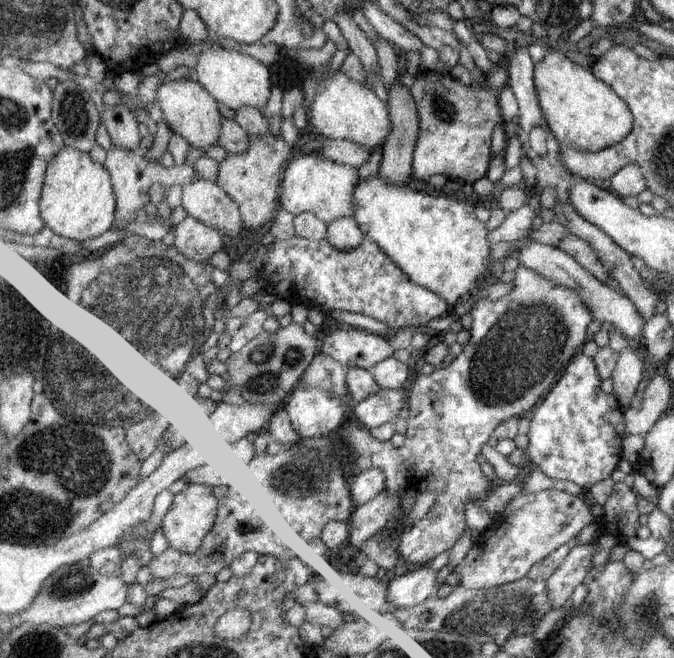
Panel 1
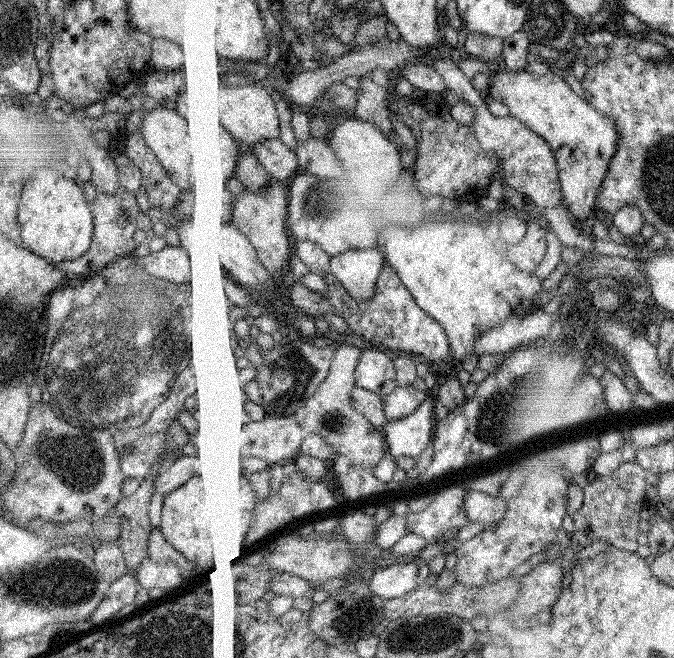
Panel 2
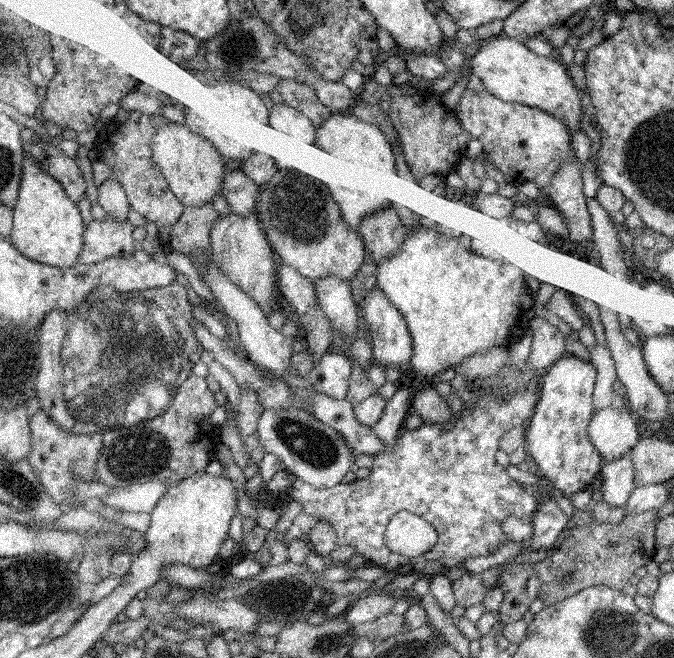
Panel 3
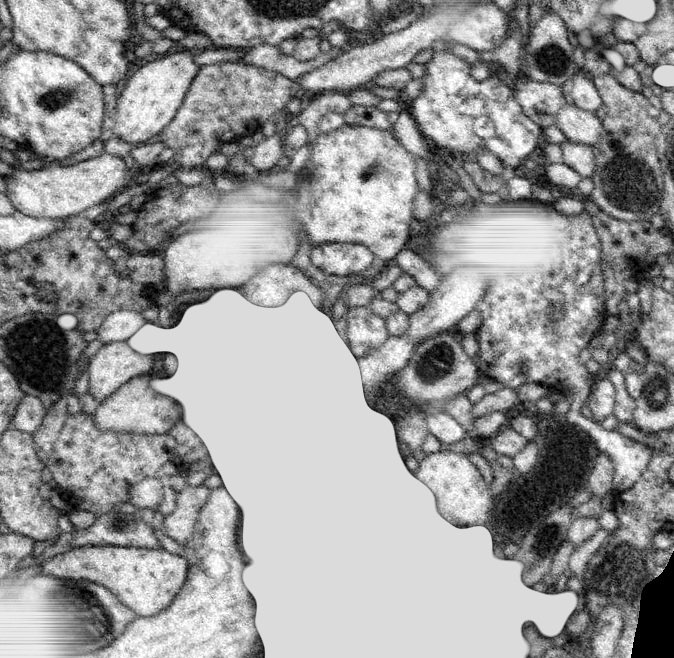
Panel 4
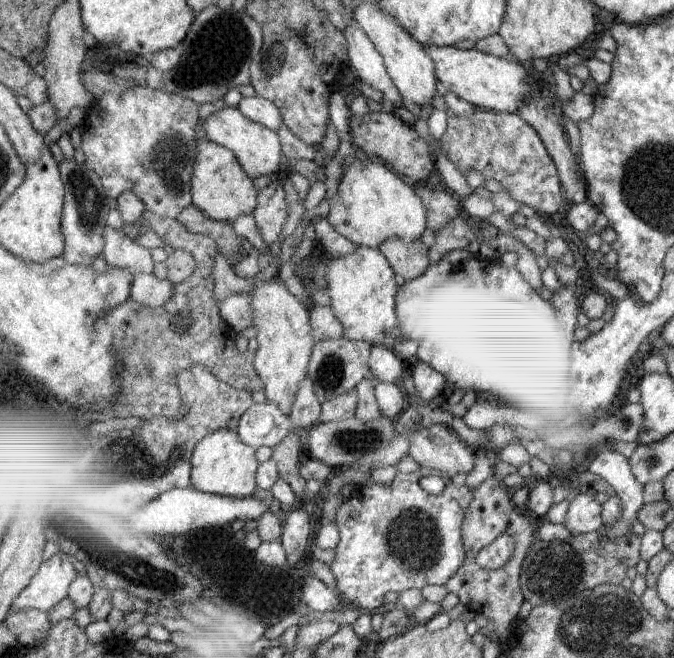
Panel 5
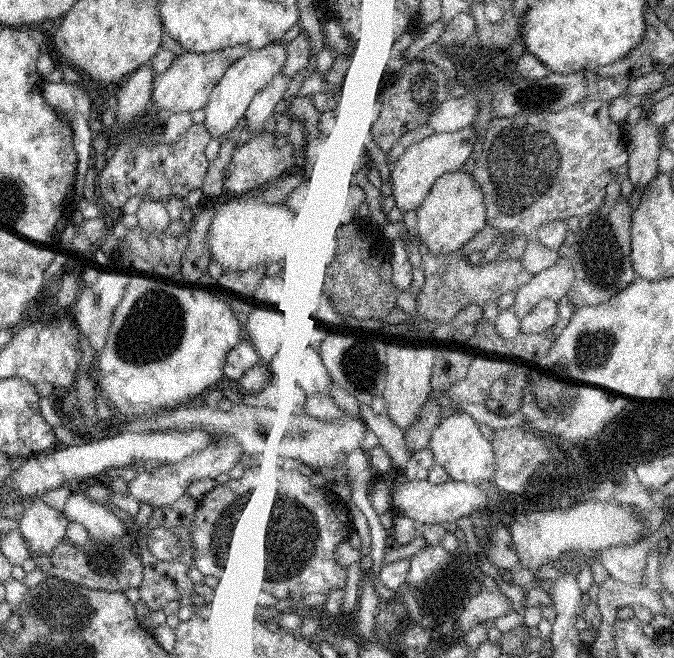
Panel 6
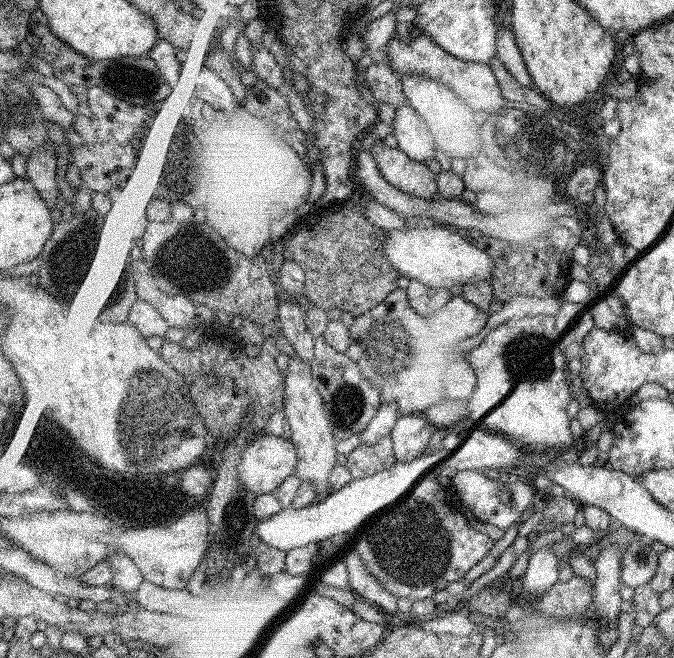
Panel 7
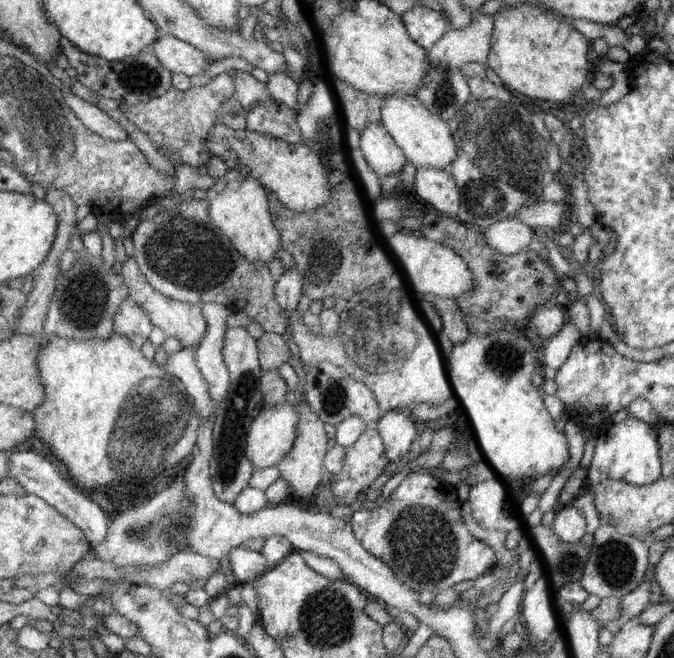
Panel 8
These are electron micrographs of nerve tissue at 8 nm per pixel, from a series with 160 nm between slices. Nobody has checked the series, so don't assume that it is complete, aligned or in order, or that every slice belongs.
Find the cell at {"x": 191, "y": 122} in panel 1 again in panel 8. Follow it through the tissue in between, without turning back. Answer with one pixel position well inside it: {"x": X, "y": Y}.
{"x": 238, "y": 206}

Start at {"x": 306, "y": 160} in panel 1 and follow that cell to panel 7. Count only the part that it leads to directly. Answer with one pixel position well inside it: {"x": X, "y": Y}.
{"x": 394, "y": 345}

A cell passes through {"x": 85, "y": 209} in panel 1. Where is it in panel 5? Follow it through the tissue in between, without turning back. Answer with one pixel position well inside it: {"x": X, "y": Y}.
{"x": 29, "y": 224}

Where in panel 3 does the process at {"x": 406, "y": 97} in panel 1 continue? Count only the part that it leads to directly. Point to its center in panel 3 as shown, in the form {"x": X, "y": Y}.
{"x": 384, "y": 232}

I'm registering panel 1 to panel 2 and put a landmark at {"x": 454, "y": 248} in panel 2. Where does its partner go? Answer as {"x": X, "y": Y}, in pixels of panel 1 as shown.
{"x": 445, "y": 225}

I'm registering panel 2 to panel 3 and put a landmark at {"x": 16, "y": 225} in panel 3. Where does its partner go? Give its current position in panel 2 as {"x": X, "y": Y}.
{"x": 16, "y": 218}

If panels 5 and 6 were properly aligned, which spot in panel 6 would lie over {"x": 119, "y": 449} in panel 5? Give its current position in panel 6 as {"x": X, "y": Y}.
{"x": 569, "y": 440}

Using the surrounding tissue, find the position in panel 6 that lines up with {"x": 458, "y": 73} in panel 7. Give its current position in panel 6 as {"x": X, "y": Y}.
{"x": 216, "y": 67}

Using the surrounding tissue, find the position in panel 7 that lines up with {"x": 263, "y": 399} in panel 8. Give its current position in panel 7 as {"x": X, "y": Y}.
{"x": 271, "y": 416}

